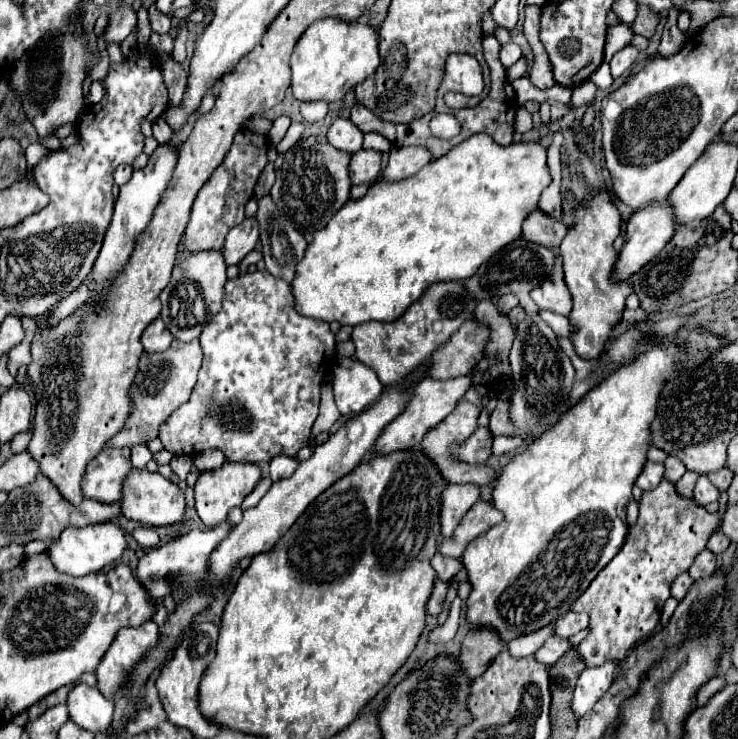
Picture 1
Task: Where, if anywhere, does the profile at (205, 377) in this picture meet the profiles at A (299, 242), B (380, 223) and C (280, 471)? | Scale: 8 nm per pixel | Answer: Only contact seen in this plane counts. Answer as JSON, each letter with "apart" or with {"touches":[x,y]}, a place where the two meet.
{"A":{"touches":[276,276]},"B":{"touches":[300,312]},"C":{"touches":[282,454]}}

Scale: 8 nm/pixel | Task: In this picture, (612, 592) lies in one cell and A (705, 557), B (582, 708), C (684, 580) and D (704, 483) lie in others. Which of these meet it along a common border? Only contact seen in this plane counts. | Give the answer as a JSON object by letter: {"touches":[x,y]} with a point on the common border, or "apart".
{"A":{"touches":[695,559]},"B":{"touches":[603,663]},"C":{"touches":[674,580]},"D":{"touches":[698,502]}}

